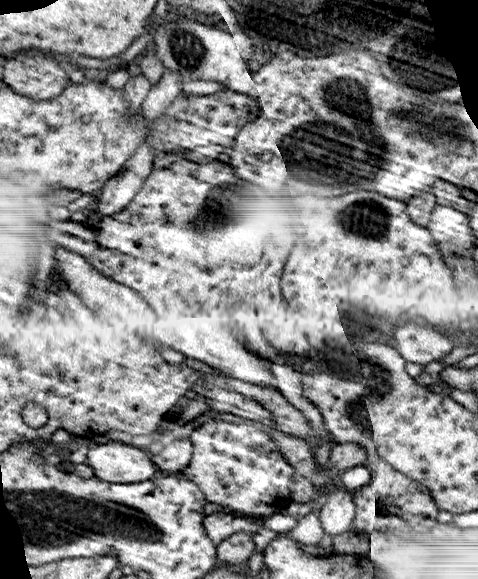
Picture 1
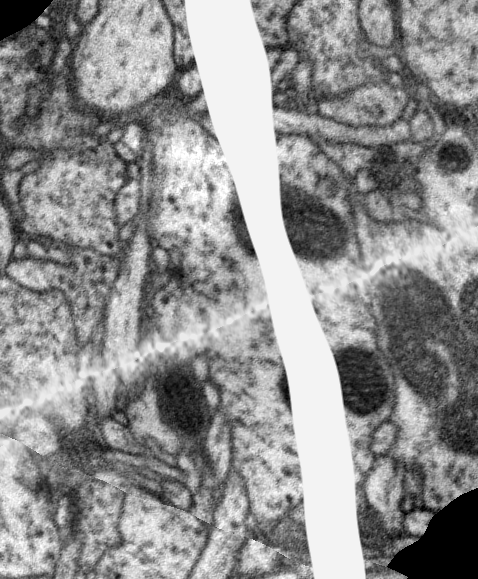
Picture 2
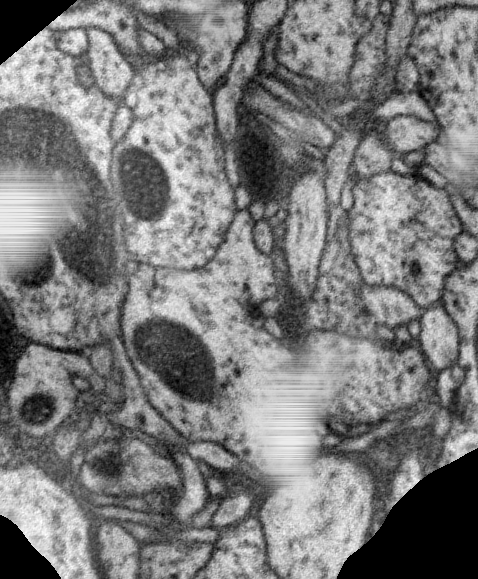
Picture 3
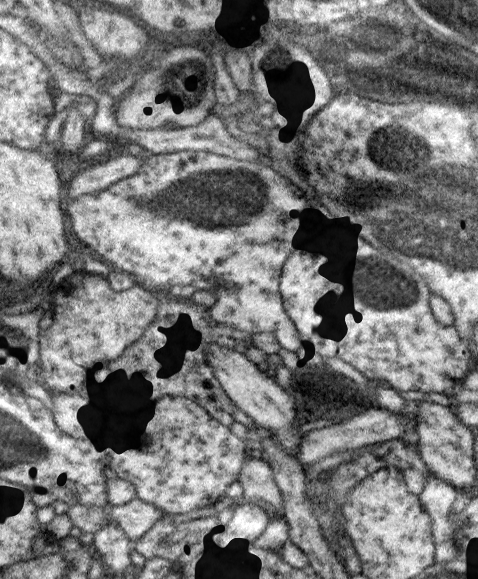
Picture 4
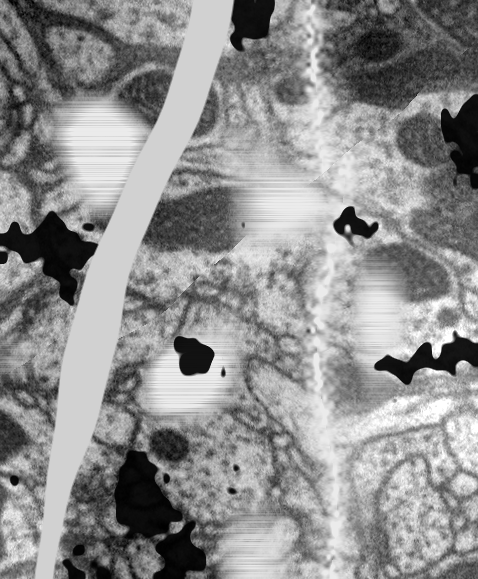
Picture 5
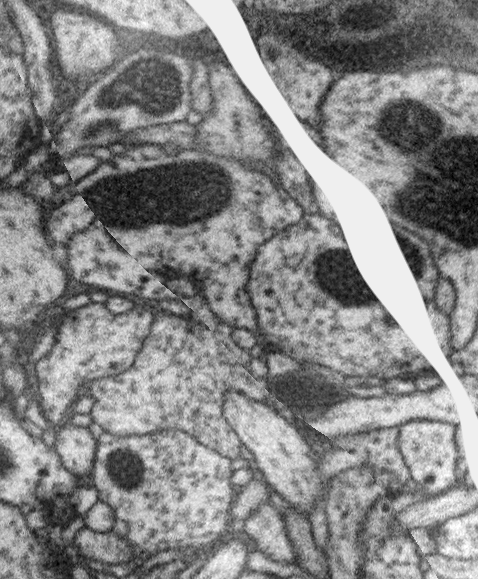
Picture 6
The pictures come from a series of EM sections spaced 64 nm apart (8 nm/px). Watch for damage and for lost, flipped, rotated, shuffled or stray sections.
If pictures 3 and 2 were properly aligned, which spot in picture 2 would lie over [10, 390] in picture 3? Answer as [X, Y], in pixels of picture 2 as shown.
[475, 185]

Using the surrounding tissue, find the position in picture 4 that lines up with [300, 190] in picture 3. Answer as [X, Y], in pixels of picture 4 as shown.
[276, 400]

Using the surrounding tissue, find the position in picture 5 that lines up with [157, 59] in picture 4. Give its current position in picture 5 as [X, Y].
[128, 70]

